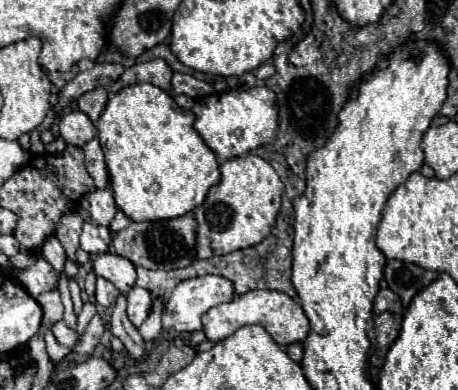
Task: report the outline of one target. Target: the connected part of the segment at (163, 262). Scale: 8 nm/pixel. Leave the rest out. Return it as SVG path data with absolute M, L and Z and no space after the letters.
M190 213L168 221L132 221L124 231L112 237L112 249L120 257L126 257L128 261L144 269L170 271L178 267L188 267L196 259L196 221Z

